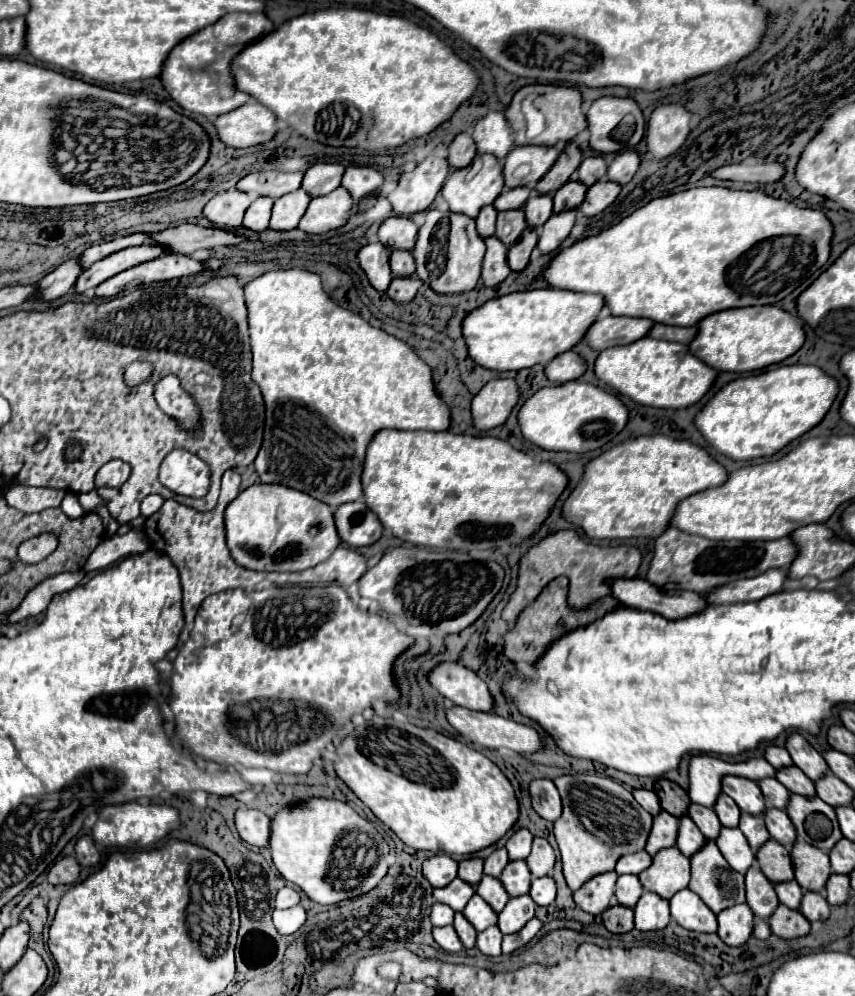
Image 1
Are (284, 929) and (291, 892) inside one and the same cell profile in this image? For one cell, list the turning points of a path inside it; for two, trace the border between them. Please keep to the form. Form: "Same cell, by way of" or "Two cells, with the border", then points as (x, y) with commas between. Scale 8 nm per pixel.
Two cells, with the border (274, 908), (283, 910), (290, 909), (291, 907), (296, 907), (297, 905), (300, 905)

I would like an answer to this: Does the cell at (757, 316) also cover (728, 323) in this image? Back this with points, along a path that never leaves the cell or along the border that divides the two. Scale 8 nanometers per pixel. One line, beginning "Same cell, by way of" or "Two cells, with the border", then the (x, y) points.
Same cell, by way of (745, 321)

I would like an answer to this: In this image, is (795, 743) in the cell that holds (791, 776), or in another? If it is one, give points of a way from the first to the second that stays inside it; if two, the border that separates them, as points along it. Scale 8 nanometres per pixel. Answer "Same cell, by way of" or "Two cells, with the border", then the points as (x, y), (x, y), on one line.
Two cells, with the border (794, 764), (799, 769), (802, 769), (803, 773), (811, 781), (815, 782)

